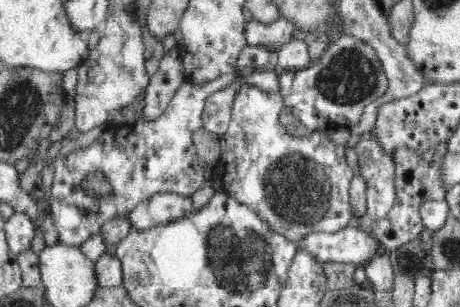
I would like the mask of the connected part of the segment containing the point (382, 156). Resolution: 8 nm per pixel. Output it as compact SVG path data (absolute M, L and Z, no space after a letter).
M374 127L362 134L354 146L358 174L366 185L366 216L363 221L367 224L371 224L372 220L386 218L395 199L393 160L382 146L378 140L378 131Z

